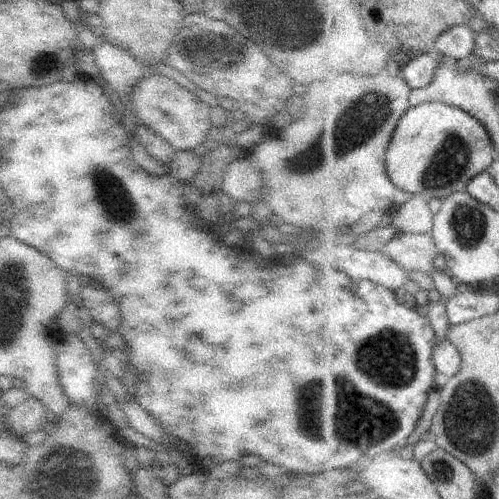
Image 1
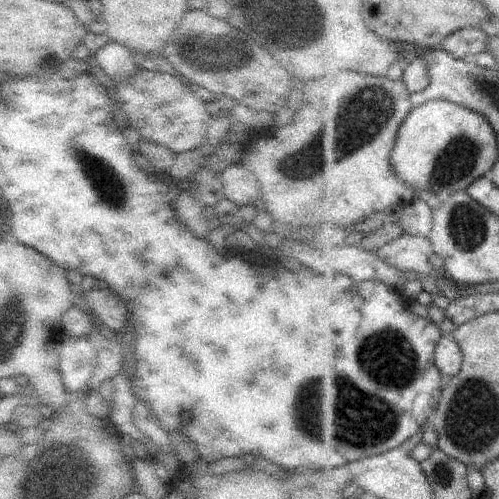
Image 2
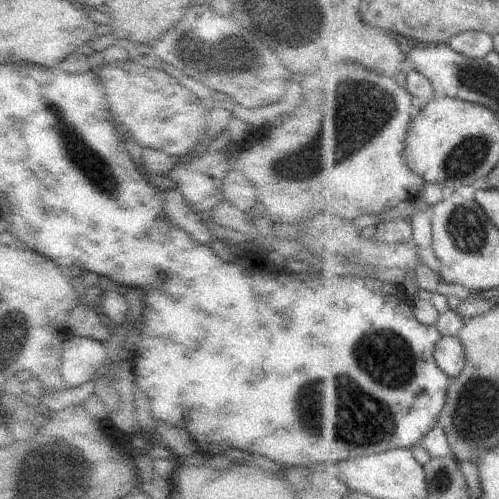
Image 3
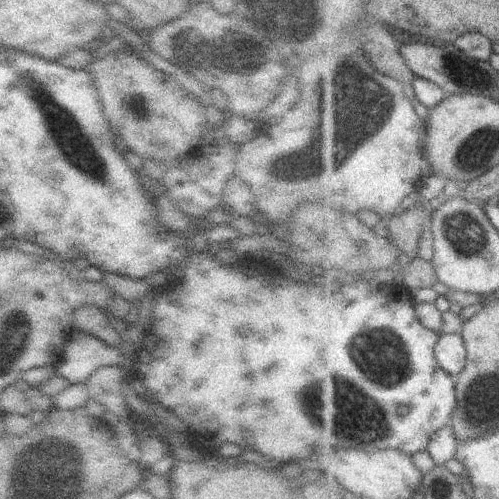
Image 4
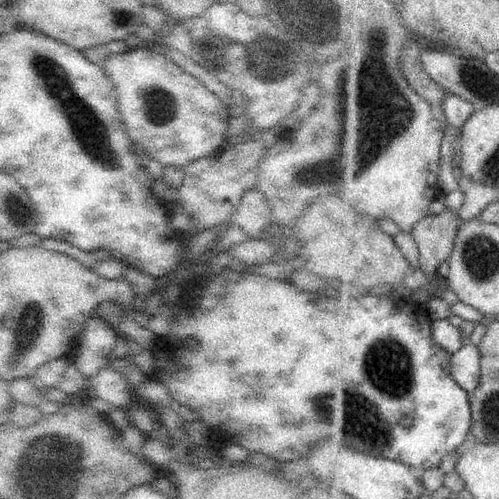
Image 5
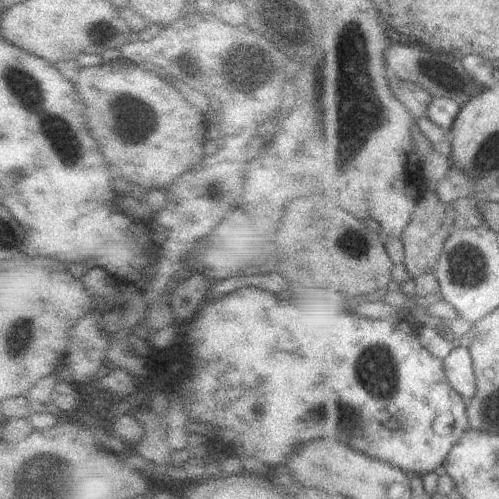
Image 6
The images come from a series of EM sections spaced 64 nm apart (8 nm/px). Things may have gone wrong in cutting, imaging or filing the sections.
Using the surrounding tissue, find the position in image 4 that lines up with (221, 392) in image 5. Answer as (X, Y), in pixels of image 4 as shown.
(210, 388)

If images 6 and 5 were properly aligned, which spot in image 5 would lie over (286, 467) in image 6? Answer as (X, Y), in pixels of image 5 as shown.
(291, 459)

